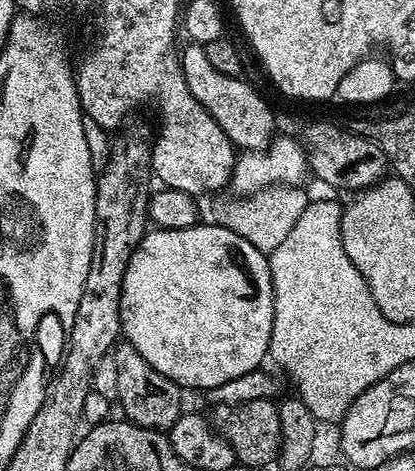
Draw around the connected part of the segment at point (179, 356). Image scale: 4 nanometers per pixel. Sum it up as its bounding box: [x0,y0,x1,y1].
[121,221,273,393]

